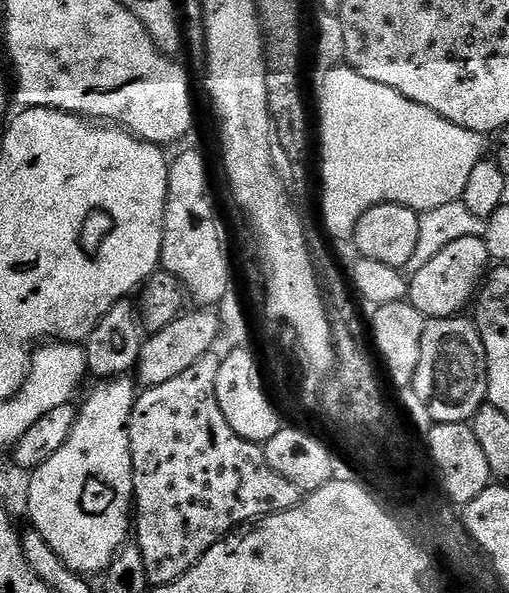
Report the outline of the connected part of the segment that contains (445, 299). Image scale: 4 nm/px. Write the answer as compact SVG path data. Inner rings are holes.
M470 236L449 243L445 250L429 263L418 266L408 282L408 300L421 311L424 318L453 317L470 304L483 283L491 265L488 255L488 245L484 238Z

